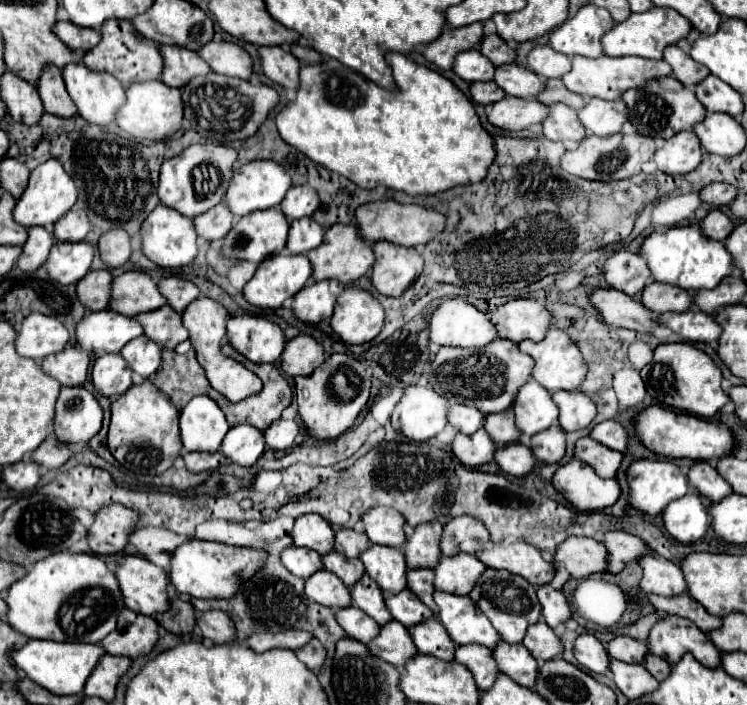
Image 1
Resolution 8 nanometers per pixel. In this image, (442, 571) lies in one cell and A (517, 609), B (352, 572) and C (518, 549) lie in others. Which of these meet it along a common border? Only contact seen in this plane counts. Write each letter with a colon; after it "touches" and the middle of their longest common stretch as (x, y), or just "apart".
A: touches (477, 581)
B: apart
C: touches (481, 561)

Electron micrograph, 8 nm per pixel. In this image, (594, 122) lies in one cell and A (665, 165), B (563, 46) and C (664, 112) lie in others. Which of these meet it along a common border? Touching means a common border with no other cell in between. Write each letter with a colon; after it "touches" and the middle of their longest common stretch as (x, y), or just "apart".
A: apart
B: apart
C: touches (627, 108)

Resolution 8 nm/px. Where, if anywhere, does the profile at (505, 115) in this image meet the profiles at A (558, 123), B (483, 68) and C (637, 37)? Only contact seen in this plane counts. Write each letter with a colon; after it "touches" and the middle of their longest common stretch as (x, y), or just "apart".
A: touches (547, 114)
B: apart
C: apart

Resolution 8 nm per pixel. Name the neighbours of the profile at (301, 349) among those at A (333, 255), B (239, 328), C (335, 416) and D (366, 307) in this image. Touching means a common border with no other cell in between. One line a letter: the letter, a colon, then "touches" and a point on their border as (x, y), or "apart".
A: apart
B: touches (282, 350)
C: touches (313, 371)
D: apart

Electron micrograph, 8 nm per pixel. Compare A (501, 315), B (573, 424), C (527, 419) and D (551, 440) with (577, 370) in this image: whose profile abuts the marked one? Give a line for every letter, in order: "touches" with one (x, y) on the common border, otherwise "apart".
A: touches (534, 340)
B: touches (564, 389)
C: touches (541, 385)
D: apart

